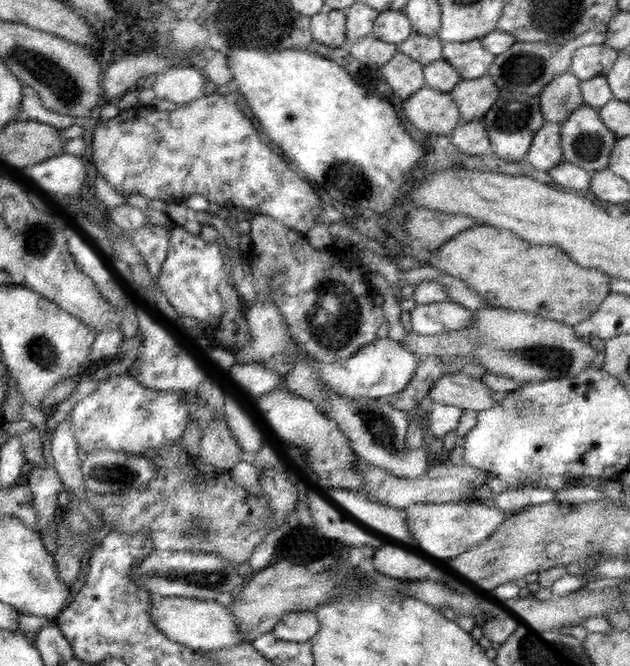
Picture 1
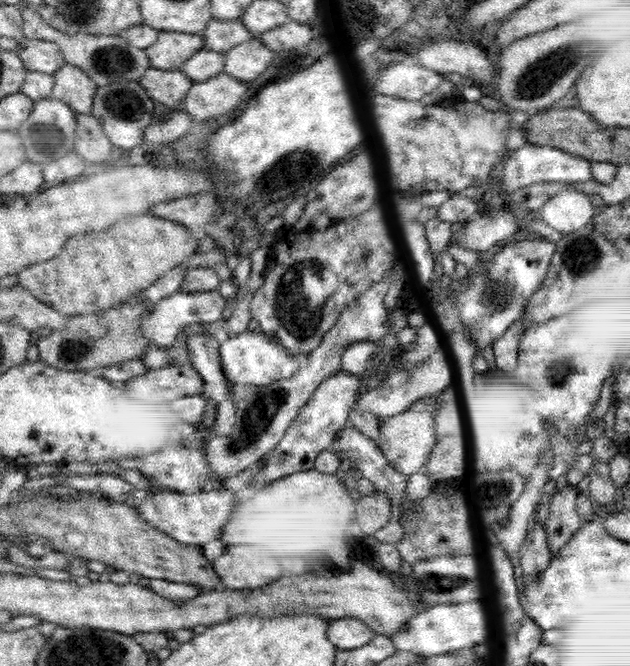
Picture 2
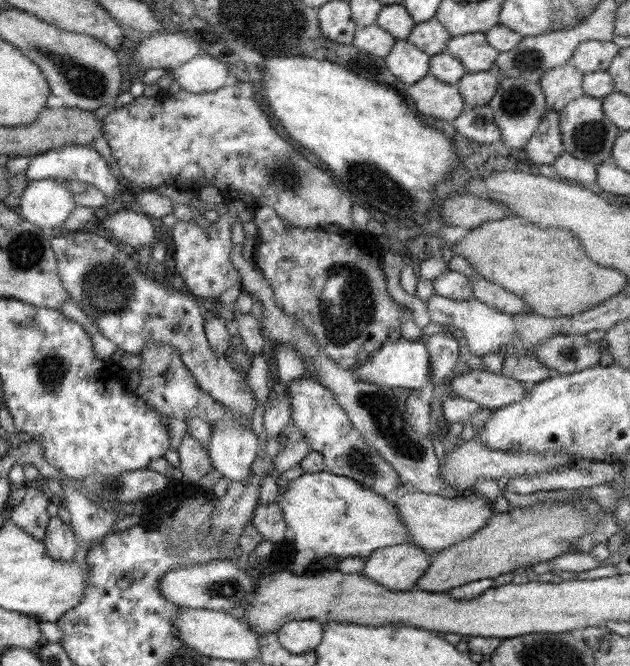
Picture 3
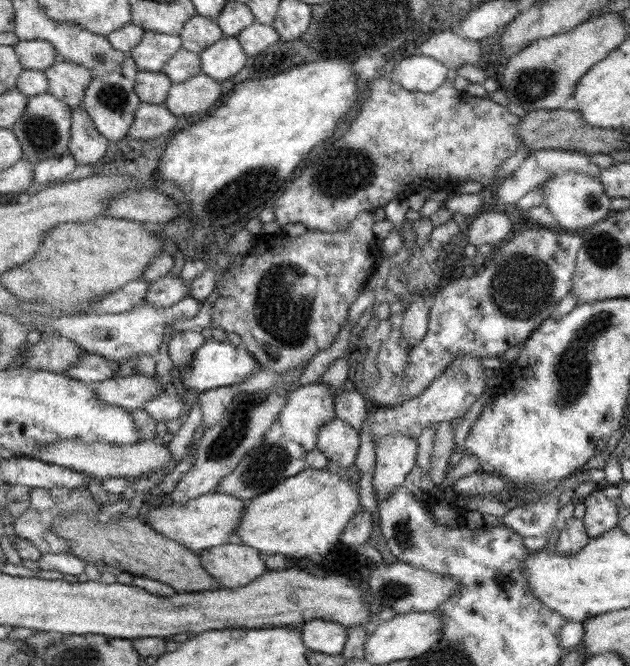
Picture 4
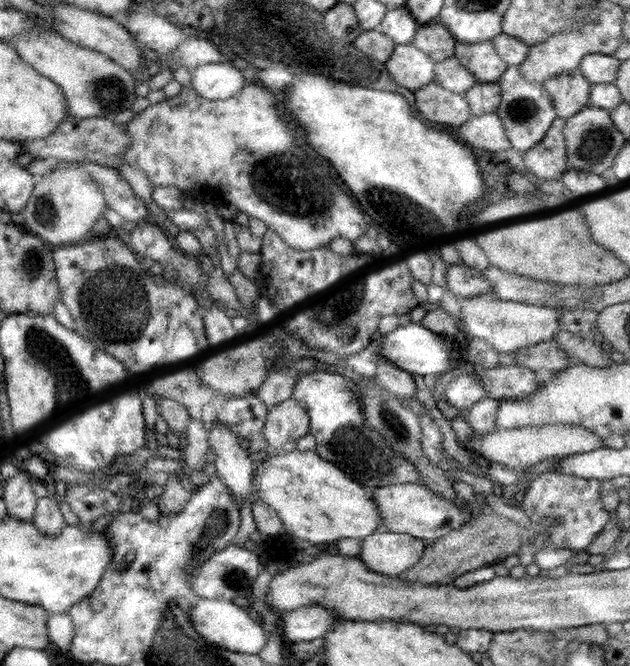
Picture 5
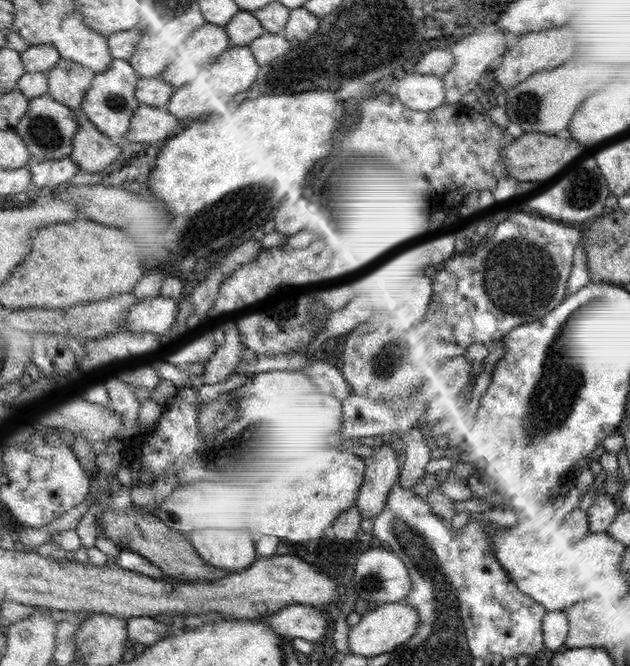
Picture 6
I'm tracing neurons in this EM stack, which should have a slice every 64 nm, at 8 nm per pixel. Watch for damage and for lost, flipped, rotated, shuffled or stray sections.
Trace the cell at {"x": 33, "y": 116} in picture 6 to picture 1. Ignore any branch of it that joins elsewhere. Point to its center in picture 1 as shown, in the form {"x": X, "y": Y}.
{"x": 585, "y": 143}

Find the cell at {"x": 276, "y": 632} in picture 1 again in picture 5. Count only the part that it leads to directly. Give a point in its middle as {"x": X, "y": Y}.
{"x": 308, "y": 623}

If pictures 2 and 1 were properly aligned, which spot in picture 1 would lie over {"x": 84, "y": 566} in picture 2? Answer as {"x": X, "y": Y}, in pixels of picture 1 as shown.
{"x": 544, "y": 576}

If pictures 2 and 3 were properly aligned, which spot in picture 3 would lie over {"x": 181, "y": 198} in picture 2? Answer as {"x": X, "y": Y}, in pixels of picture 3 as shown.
{"x": 465, "y": 201}

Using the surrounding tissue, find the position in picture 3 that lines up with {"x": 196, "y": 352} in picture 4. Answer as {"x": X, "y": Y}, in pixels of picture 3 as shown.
{"x": 433, "y": 352}

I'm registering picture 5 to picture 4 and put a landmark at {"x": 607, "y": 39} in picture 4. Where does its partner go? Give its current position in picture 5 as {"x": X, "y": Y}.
{"x": 24, "y": 44}

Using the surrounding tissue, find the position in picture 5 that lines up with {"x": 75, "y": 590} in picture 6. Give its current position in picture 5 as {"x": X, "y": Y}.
{"x": 538, "y": 608}

